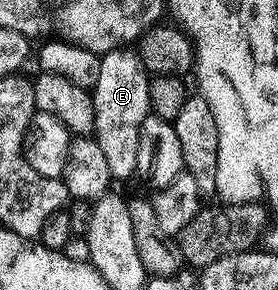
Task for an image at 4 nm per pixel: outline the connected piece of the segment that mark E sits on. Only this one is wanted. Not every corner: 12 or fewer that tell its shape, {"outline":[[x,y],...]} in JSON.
{"outline":[[132,48],[100,54],[95,140],[110,178],[136,174],[149,78]]}

